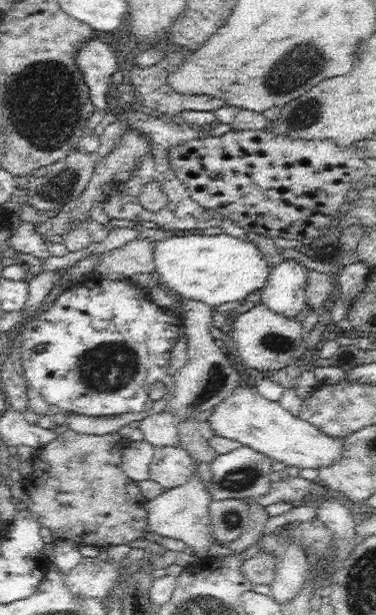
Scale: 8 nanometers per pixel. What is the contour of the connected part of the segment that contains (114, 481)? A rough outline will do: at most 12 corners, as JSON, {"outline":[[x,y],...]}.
{"outline":[[119,432],[37,449],[27,510],[79,546],[148,532]]}

